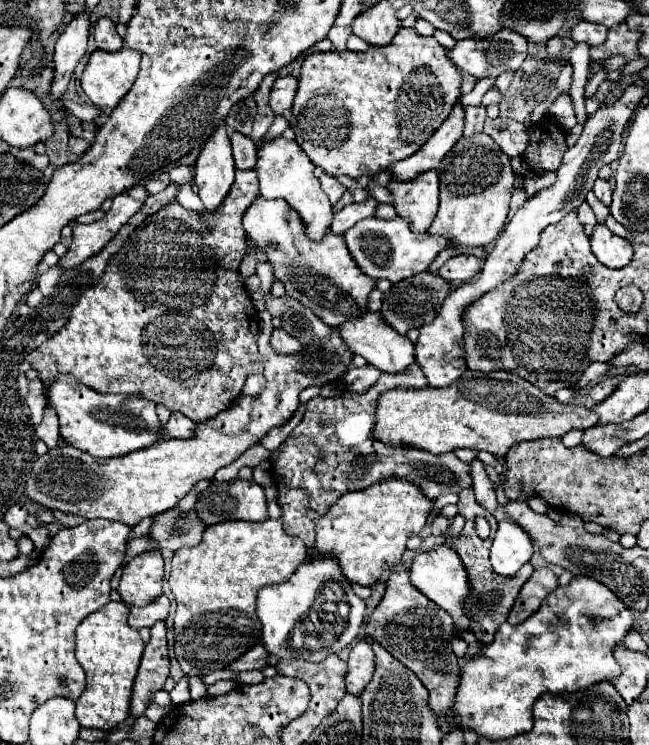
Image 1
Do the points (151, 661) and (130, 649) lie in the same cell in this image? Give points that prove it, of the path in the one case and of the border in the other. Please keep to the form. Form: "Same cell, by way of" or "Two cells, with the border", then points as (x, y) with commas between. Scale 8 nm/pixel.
Two cells, with the border (131, 715), (130, 702), (132, 699), (134, 680), (136, 679), (138, 673), (138, 668), (143, 656), (145, 644)

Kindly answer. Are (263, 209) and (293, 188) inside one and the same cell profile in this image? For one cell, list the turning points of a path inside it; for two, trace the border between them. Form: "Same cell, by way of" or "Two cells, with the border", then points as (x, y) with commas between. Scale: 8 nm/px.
Two cells, with the border (261, 195), (265, 199), (284, 199), (288, 206), (300, 215), (306, 236), (314, 241)

